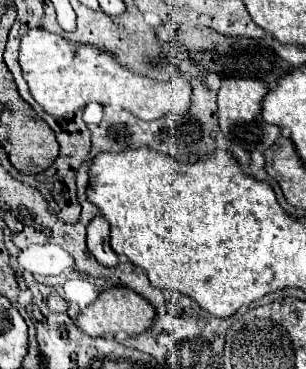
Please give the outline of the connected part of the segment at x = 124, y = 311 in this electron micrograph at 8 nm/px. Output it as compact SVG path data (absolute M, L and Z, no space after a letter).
M116 286L116 288L106 288L98 294L98 298L86 306L76 318L74 318L74 324L78 324L78 328L86 334L86 336L92 336L92 338L98 338L98 336L114 336L118 332L124 332L128 336L138 336L142 332L146 332L152 322L154 322L154 308L148 300L144 300L140 294L136 294L134 290L128 290L128 288L122 288L122 286Z

